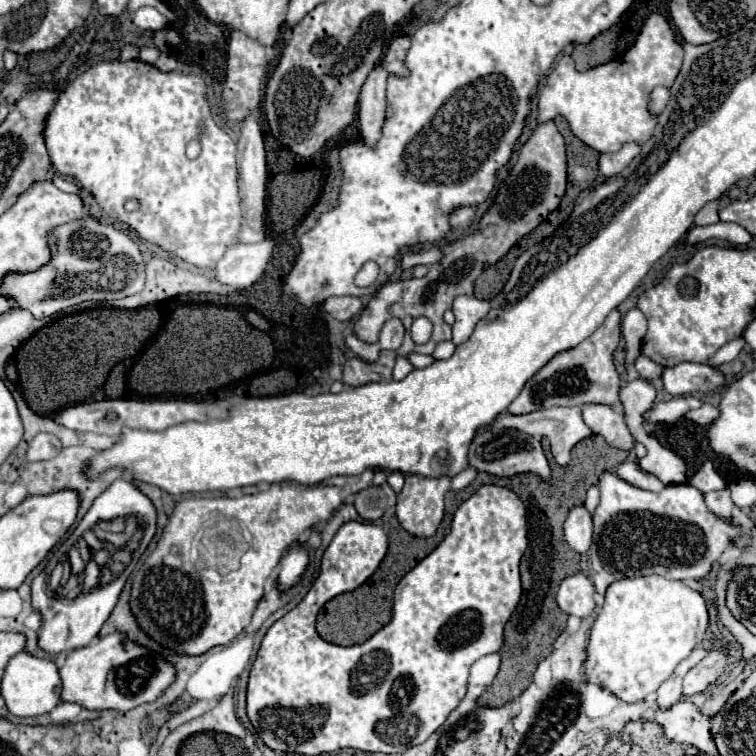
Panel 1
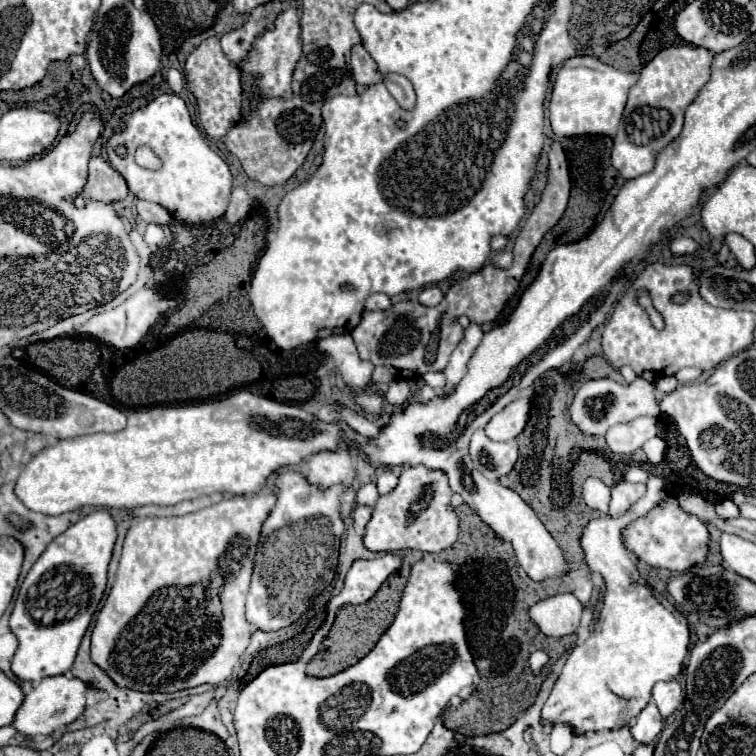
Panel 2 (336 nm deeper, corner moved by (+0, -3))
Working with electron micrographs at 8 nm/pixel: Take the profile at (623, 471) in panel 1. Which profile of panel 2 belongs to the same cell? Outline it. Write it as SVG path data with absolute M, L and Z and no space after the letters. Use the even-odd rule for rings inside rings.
M618 482L616 486L612 486L612 500L610 500L610 516L622 516L624 512L630 510L630 506L634 502L638 502L646 492L644 484L632 484L632 482Z

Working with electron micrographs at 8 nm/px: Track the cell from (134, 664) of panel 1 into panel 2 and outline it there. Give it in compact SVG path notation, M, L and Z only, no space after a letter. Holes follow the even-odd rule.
M68 676L44 678L24 696L24 702L12 720L12 726L24 738L34 738L40 734L48 736L50 732L58 730L60 726L68 726L86 708L86 688L90 688L90 686L78 678L68 678Z

